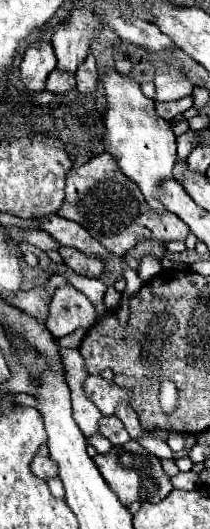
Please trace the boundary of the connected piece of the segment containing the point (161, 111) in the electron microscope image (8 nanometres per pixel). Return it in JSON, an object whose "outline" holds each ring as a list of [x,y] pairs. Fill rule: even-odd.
{"outline":[[[192,96],[174,100],[174,102],[156,102],[156,114],[160,118],[164,118],[164,120],[174,120],[180,114],[184,114],[192,104],[194,104],[194,98]]]}

